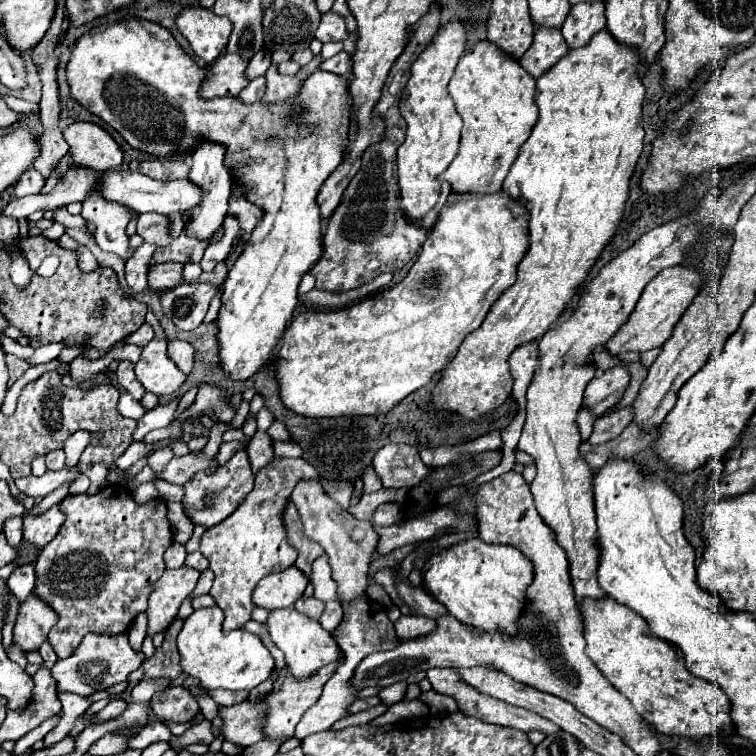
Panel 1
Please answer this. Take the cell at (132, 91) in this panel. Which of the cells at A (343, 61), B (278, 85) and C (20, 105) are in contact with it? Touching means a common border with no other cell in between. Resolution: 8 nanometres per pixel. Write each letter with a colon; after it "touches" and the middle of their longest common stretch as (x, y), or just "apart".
A: touches (331, 72)
B: touches (285, 100)
C: apart

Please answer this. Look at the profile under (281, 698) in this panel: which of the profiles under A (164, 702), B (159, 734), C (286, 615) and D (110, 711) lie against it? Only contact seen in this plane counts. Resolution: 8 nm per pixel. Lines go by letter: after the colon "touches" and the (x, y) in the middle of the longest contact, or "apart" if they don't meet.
A: apart
B: apart
C: touches (313, 674)
D: apart

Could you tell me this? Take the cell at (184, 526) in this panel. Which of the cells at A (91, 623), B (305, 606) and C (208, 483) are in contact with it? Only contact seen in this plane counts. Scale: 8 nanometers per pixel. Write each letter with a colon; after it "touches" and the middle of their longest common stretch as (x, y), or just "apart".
A: touches (169, 520)
B: apart
C: touches (186, 515)

